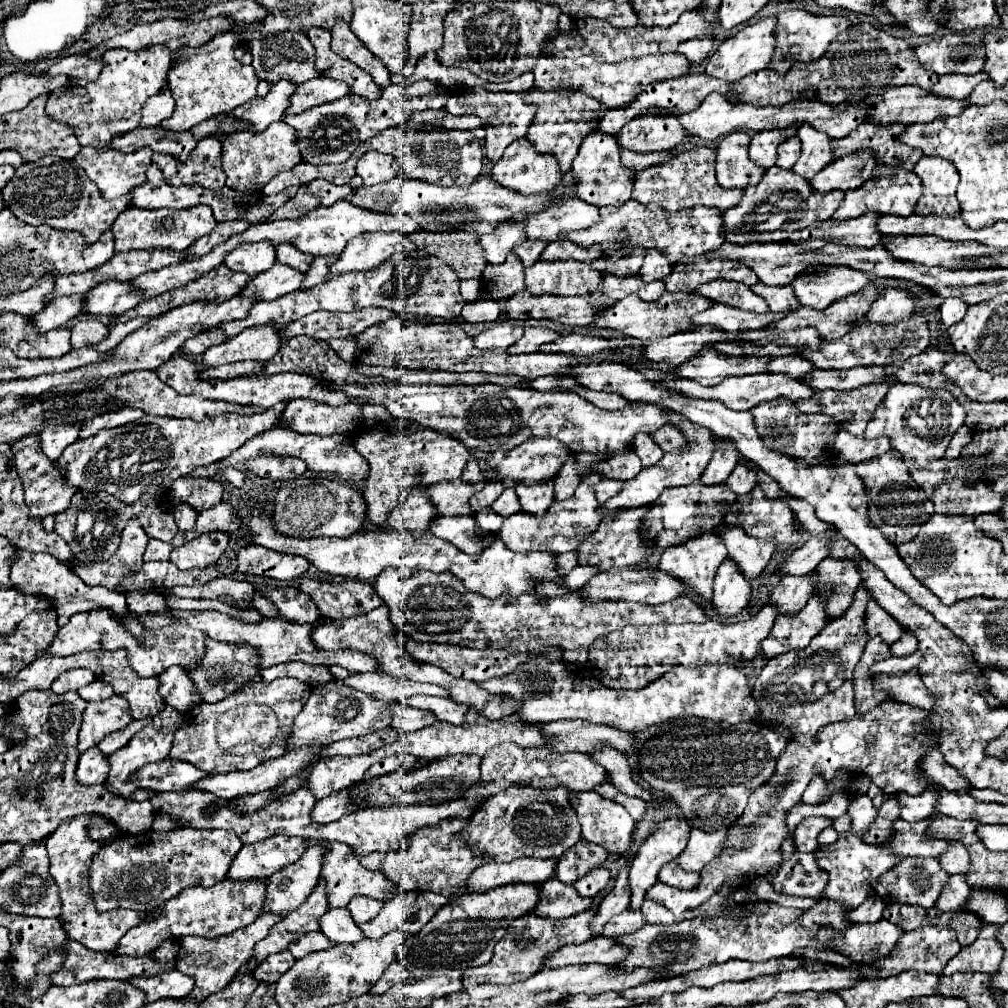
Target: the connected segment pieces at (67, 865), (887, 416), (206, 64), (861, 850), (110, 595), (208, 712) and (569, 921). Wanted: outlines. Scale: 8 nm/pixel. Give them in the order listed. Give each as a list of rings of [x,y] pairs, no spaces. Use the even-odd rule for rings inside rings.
[[[91,814],[87,816],[79,816],[75,820],[67,820],[67,824],[61,824],[47,840],[47,852],[49,852],[49,858],[51,858],[51,876],[55,878],[55,884],[59,888],[59,898],[61,898],[61,916],[59,916],[59,922],[63,926],[63,930],[67,932],[69,938],[81,942],[85,948],[89,950],[95,950],[95,952],[113,952],[117,946],[119,946],[119,938],[129,930],[133,928],[135,924],[139,924],[139,920],[145,920],[151,912],[131,912],[131,910],[115,910],[115,912],[105,912],[105,914],[99,914],[95,912],[95,904],[91,900],[91,896],[87,896],[87,868],[95,856],[95,852],[103,846],[103,844],[93,844],[93,840],[87,836],[87,820],[91,818]],[[79,864],[85,864],[83,872],[79,872]]]
[[[893,384],[887,392],[887,396],[877,404],[873,420],[865,428],[865,438],[889,438],[889,444],[893,450],[901,454],[901,458],[911,468],[927,468],[929,462],[943,458],[945,448],[953,434],[963,426],[965,422],[965,410],[951,394],[945,392],[945,396],[935,400],[925,400],[923,404],[911,408],[911,384]]]
[[[221,32],[199,48],[181,48],[173,52],[173,68],[169,70],[167,82],[175,98],[175,112],[171,118],[163,120],[163,130],[185,132],[203,120],[231,112],[233,108],[253,100],[257,96],[257,76],[249,64],[241,64],[233,56],[235,34]]]
[[[859,796],[851,802],[849,810],[847,810],[853,818],[853,830],[845,832],[837,838],[837,842],[827,844],[827,846],[819,846],[815,850],[815,860],[817,866],[829,874],[829,882],[825,886],[825,890],[821,892],[821,898],[825,900],[833,900],[839,902],[843,908],[847,910],[855,910],[857,906],[861,906],[869,894],[871,894],[871,884],[873,884],[873,892],[875,892],[875,884],[877,878],[887,872],[889,868],[893,868],[899,862],[899,856],[891,856],[891,852],[887,852],[887,848],[875,846],[875,844],[863,844],[861,842],[861,832],[867,830],[869,826],[869,816],[875,816],[877,810],[873,808],[871,800],[867,796]]]
[[[17,550],[15,564],[11,566],[11,582],[21,592],[51,596],[51,600],[55,600],[55,604],[59,604],[59,608],[57,608],[57,624],[59,626],[65,626],[69,622],[69,618],[73,614],[77,614],[77,612],[107,608],[109,612],[113,612],[115,616],[119,616],[121,622],[125,622],[125,628],[129,632],[133,632],[137,640],[143,640],[143,628],[139,628],[137,618],[129,612],[127,602],[125,602],[125,598],[123,598],[121,592],[113,592],[113,590],[107,590],[103,586],[93,586],[93,588],[87,586],[67,564],[55,560],[49,554],[37,554],[37,552]]]
[[[277,678],[273,682],[251,682],[247,688],[227,696],[217,704],[199,704],[185,714],[183,726],[175,732],[171,760],[189,762],[195,768],[215,776],[235,770],[251,770],[257,764],[279,758],[287,752],[291,724],[313,687],[296,678]]]
[[[585,910],[563,920],[543,920],[541,916],[527,914],[527,916],[521,916],[519,920],[513,920],[507,936],[495,944],[495,954],[491,958],[491,964],[481,968],[467,968],[463,973],[463,979],[465,979],[463,982],[473,986],[483,982],[509,984],[517,980],[527,980],[543,966],[543,960],[557,948],[563,948],[565,944],[581,944],[593,938],[591,934],[593,914],[595,910]]]

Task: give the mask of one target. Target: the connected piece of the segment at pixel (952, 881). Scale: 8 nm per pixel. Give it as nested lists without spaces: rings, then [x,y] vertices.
[[[955,874],[949,878],[947,886],[943,888],[943,892],[939,894],[939,898],[935,900],[935,908],[949,912],[949,910],[961,910],[963,904],[967,902],[971,888],[965,882],[963,874]]]

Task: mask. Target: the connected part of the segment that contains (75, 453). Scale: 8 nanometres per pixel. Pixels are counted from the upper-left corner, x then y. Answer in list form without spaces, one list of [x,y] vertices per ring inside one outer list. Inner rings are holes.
[[[275,404],[275,408],[269,408],[255,416],[221,414],[211,420],[203,420],[203,422],[155,416],[155,422],[137,422],[137,424],[127,424],[127,426],[111,428],[111,430],[99,430],[95,436],[91,436],[87,440],[77,440],[75,444],[67,446],[55,466],[65,470],[65,482],[77,490],[93,492],[97,488],[103,488],[107,494],[115,496],[123,504],[133,504],[145,492],[155,494],[155,486],[167,490],[177,478],[187,476],[195,468],[203,468],[203,466],[209,466],[209,464],[215,464],[215,462],[227,458],[233,450],[243,446],[249,438],[253,438],[265,430],[271,430],[275,426],[275,420],[279,418],[279,414],[283,414],[283,408],[285,408],[285,404]]]

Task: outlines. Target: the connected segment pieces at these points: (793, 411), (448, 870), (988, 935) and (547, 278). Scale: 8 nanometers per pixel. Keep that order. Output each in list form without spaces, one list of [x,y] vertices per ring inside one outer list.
[[[771,400],[771,402],[757,404],[755,408],[751,408],[751,414],[759,436],[763,438],[765,446],[771,448],[773,452],[787,458],[803,460],[807,466],[819,466],[831,460],[831,444],[835,442],[839,426],[831,422],[829,416],[803,414],[789,400]]]
[[[443,824],[443,828],[423,828],[423,832],[415,832],[411,836],[409,848],[387,852],[383,860],[381,872],[391,878],[395,884],[399,884],[405,892],[411,890],[423,890],[423,892],[435,892],[451,898],[451,892],[463,892],[463,884],[467,876],[479,866],[485,864],[485,858],[471,856],[469,848],[463,848],[459,840],[453,838],[453,832],[463,830],[465,824]]]
[[[983,924],[979,938],[975,944],[961,948],[961,952],[949,960],[945,968],[945,976],[951,976],[961,970],[971,970],[971,972],[995,972],[999,966],[999,960],[1003,958],[1003,948],[999,948],[999,942],[995,940],[995,932],[999,926],[995,924]]]
[[[539,260],[531,268],[525,268],[525,286],[533,296],[585,296],[597,292],[601,280],[601,272],[591,270],[587,262],[577,260],[563,260],[559,264]]]

